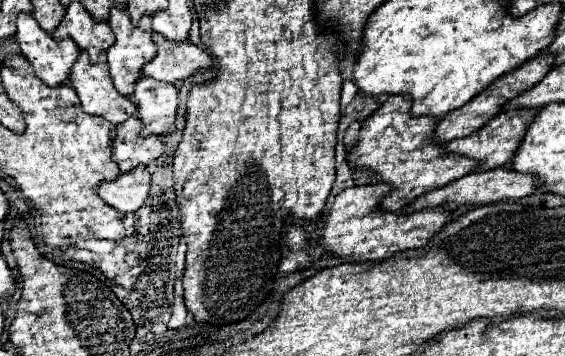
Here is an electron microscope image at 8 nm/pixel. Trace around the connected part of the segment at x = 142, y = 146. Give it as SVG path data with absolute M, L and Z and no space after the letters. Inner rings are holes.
M128 118L116 126L116 138L112 144L112 156L120 172L130 172L138 164L148 164L164 154L164 146L158 136L140 136L142 122Z

